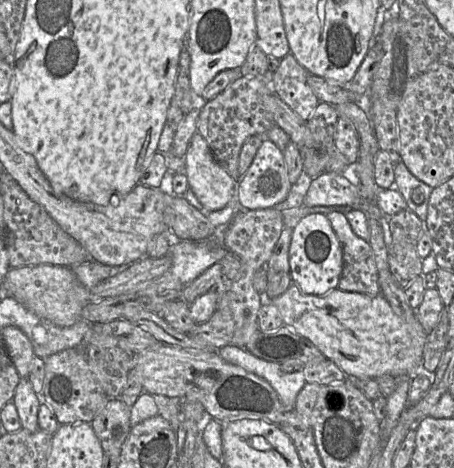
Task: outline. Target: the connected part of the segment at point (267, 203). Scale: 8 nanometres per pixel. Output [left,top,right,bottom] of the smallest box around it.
[239,139,291,208]

